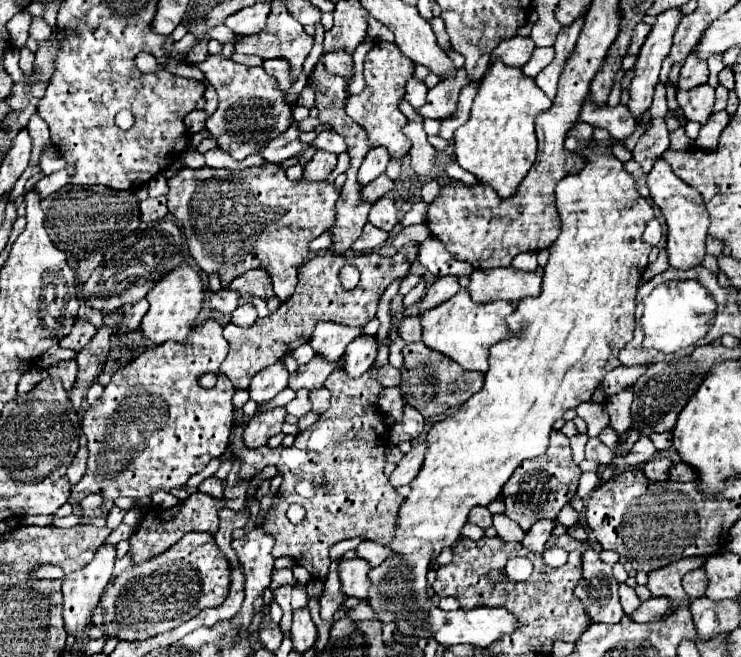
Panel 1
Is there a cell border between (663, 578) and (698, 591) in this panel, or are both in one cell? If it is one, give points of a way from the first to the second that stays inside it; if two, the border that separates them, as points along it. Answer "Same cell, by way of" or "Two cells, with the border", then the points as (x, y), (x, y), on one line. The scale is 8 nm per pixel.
Two cells, with the border (691, 600), (682, 587), (682, 579), (686, 573), (703, 567)

